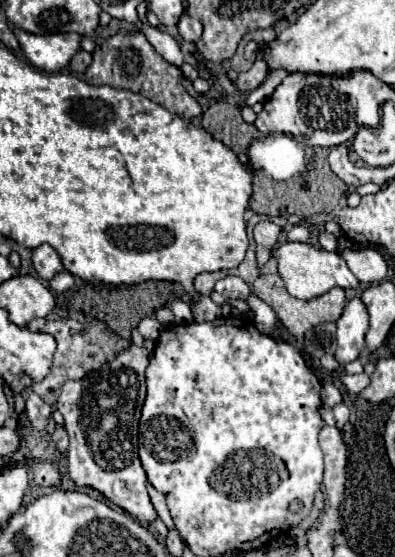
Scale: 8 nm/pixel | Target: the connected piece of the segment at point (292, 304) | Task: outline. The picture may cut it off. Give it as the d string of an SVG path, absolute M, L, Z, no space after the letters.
M262 273L254 283L252 283L252 289L254 289L254 295L260 297L264 303L268 303L274 313L278 315L278 319L284 323L284 327L296 335L298 339L304 337L304 333L314 327L314 325L320 325L320 323L328 323L328 321L338 321L338 317L342 315L344 311L344 305L346 305L346 293L344 289L340 287L334 287L332 291L316 297L316 299L310 299L310 301L302 301L302 299L292 299L292 295L288 295L282 279L278 273L274 275L268 275L268 273Z

